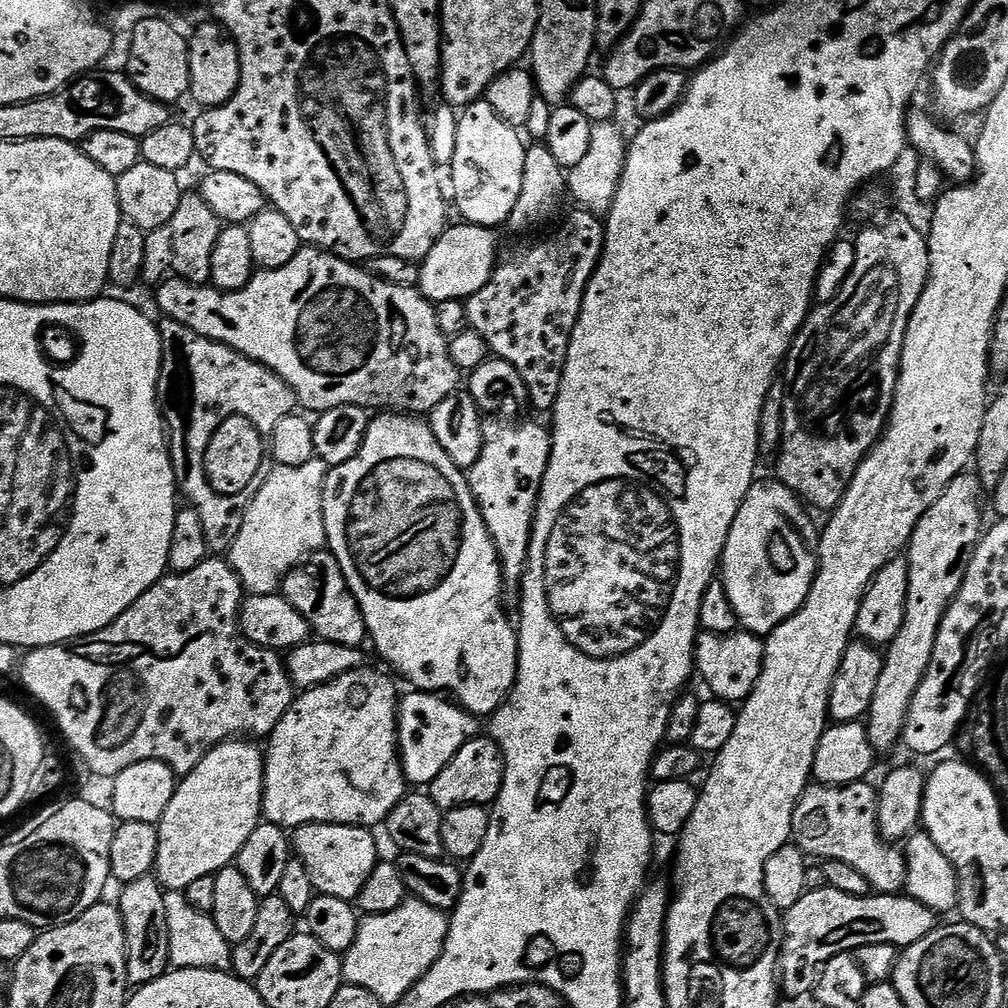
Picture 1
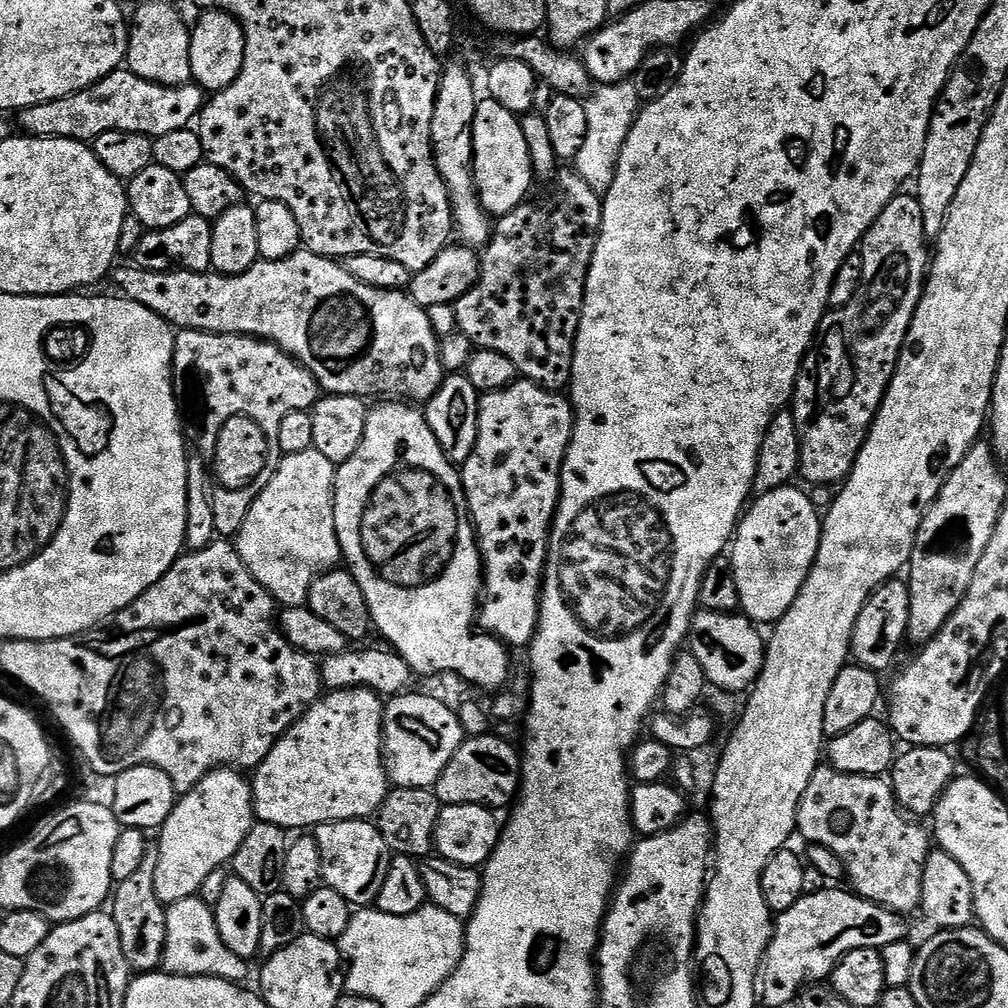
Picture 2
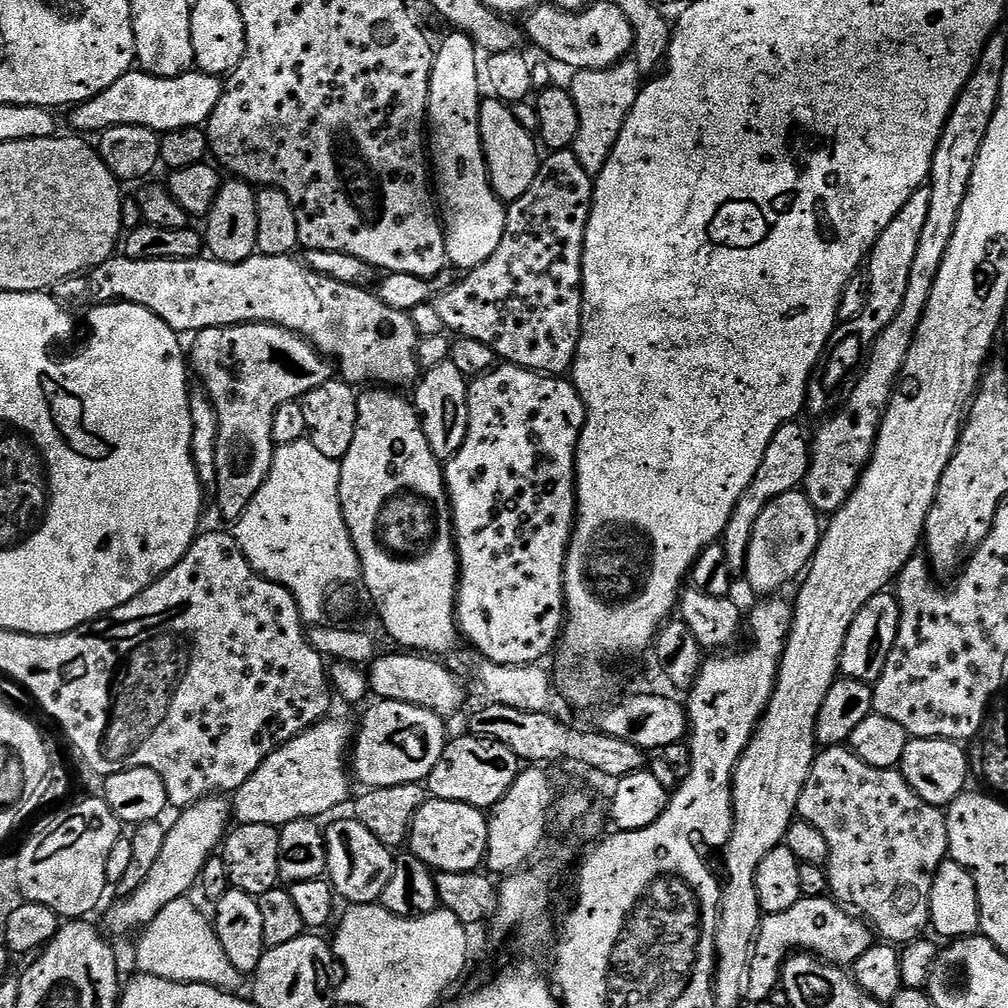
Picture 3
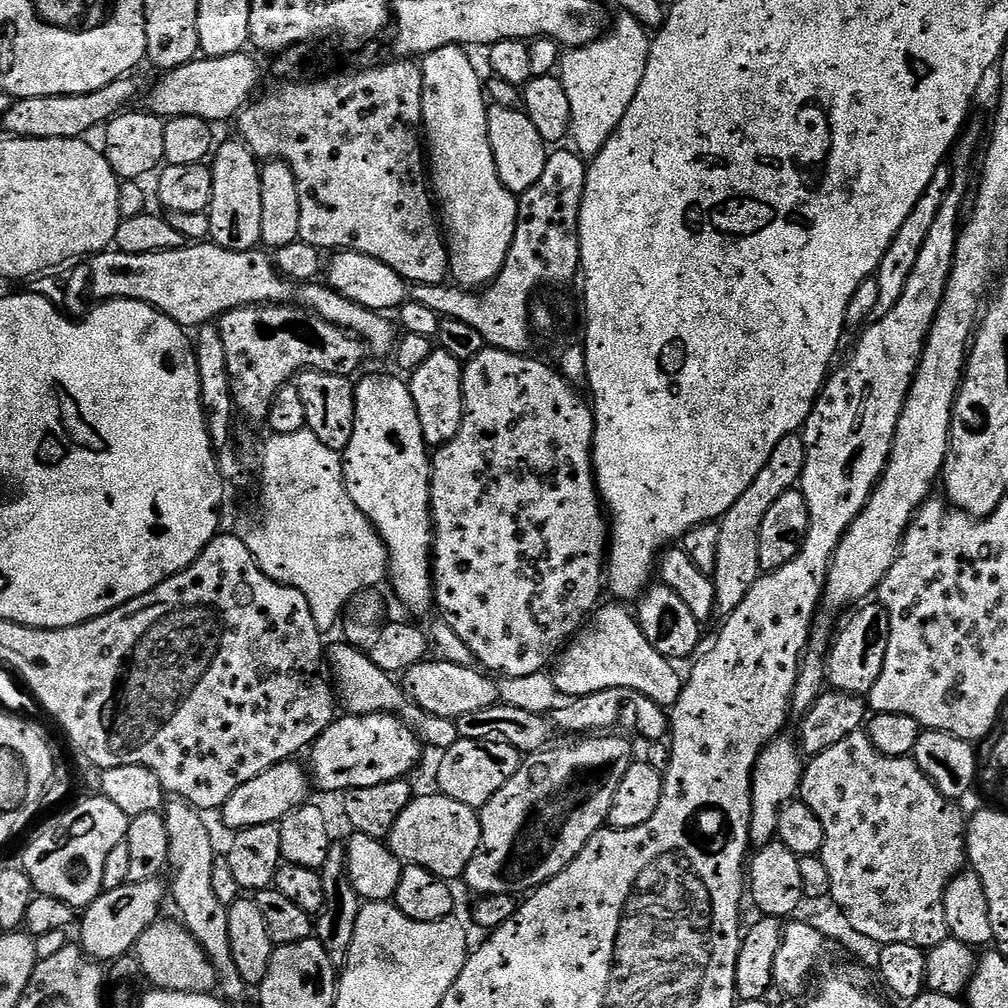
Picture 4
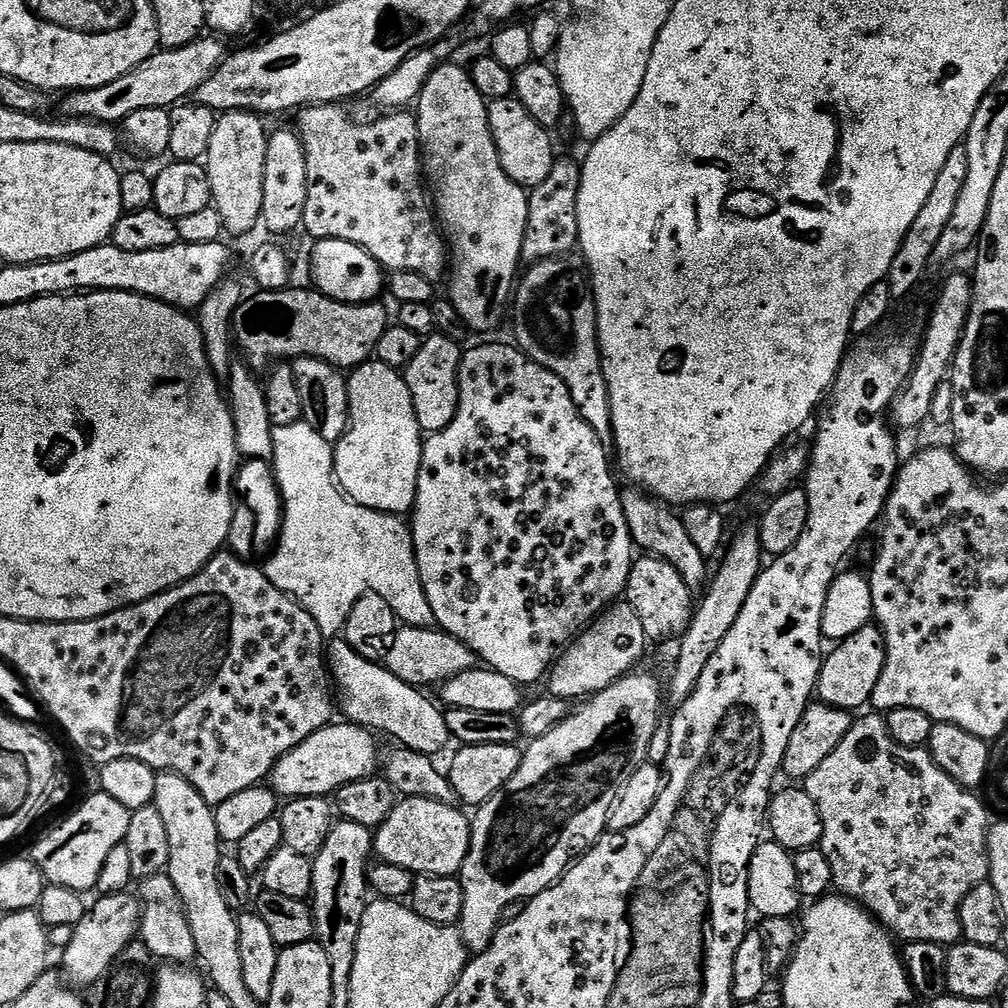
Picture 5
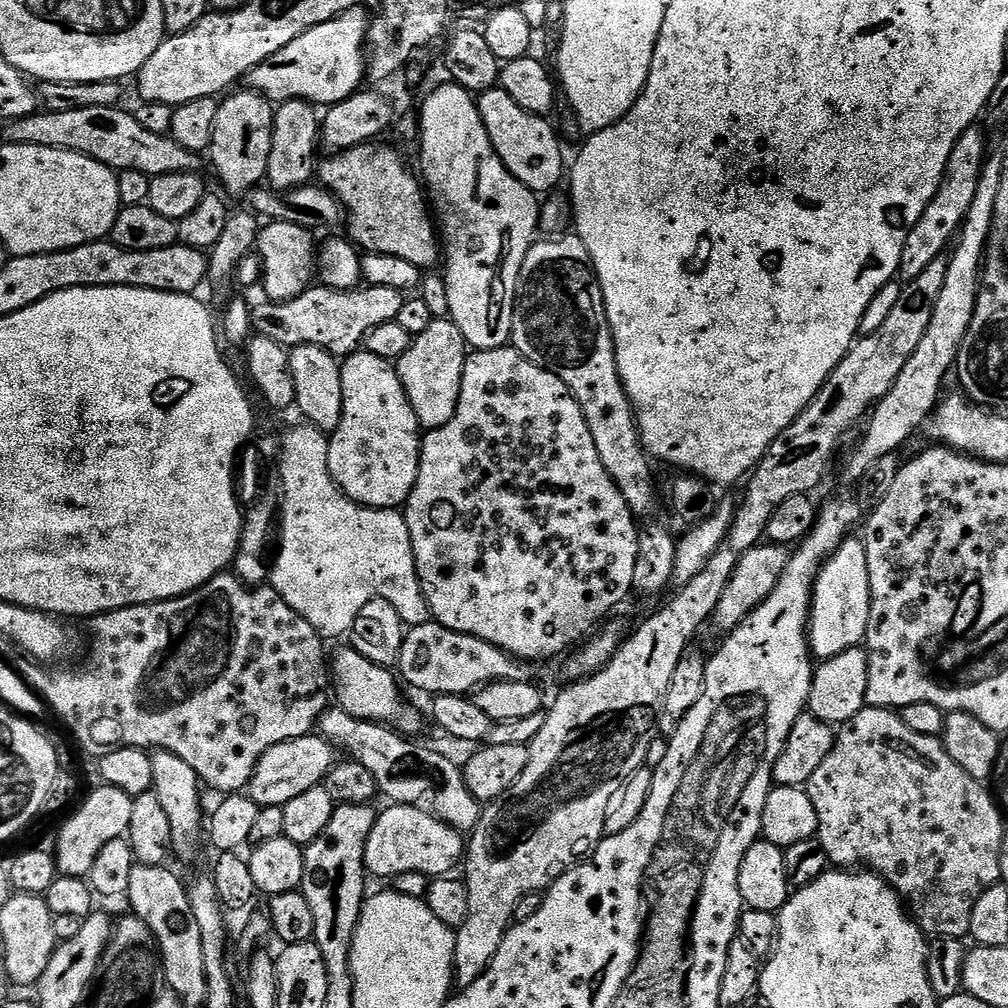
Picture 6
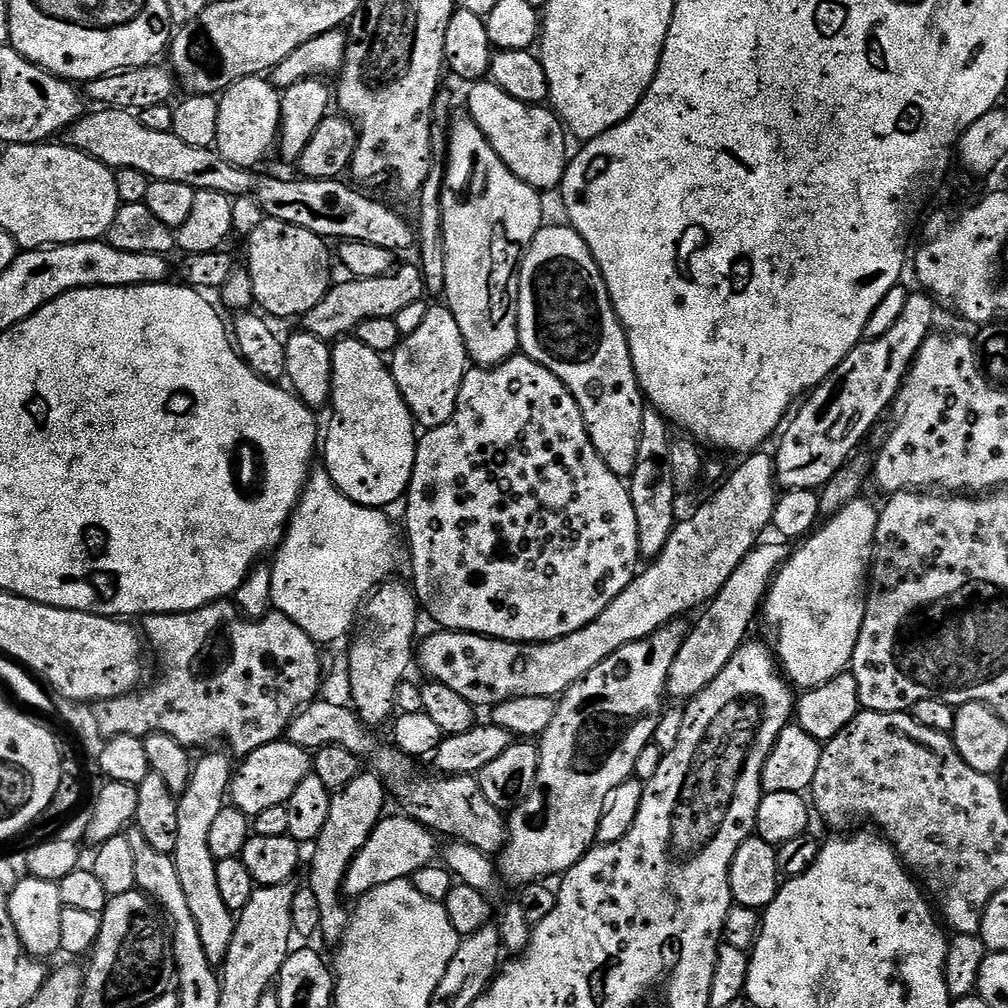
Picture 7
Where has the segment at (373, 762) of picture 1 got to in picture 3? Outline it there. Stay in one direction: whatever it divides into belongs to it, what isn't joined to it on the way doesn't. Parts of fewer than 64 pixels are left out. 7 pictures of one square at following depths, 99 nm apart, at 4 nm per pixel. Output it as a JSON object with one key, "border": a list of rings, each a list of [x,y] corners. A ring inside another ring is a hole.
{"border":[[[325,718],[302,734],[287,740],[269,754],[250,774],[250,778],[234,793],[236,824],[261,824],[280,828],[295,820],[324,818],[353,795],[350,775],[350,749],[354,744],[354,728],[344,720]]]}

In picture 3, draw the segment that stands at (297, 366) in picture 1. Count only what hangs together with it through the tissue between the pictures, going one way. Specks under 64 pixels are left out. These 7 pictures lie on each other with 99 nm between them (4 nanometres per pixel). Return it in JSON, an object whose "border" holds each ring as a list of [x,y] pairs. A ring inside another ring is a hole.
{"border":[[[116,254],[97,268],[89,268],[87,272],[73,276],[63,285],[62,291],[72,296],[73,309],[96,308],[99,304],[110,304],[115,300],[149,308],[154,314],[158,314],[158,318],[165,320],[177,334],[195,334],[207,328],[221,328],[231,324],[277,324],[291,332],[297,332],[317,352],[335,361],[339,375],[350,385],[364,386],[360,384],[366,383],[367,380],[373,380],[376,383],[373,385],[376,386],[415,385],[422,375],[418,351],[421,337],[416,335],[411,315],[391,308],[369,289],[326,278],[309,268],[303,259],[296,259],[295,255],[257,254],[246,258],[241,264],[227,264],[211,258],[135,260],[123,254]]]}

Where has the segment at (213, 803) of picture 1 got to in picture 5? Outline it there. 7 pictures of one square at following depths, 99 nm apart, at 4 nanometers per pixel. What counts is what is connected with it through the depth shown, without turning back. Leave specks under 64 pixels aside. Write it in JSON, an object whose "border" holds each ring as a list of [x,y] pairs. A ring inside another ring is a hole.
{"border":[[[131,891],[119,892],[118,894],[110,894],[109,896],[100,896],[97,901],[98,902],[96,905],[93,903],[91,907],[89,907],[87,914],[84,915],[84,917],[82,918],[82,922],[78,922],[75,928],[71,929],[69,936],[72,937],[69,938],[68,945],[66,945],[64,948],[64,972],[62,971],[62,976],[63,979],[72,986],[77,986],[76,984],[81,984],[81,986],[87,986],[93,984],[94,982],[98,982],[98,978],[102,978],[102,974],[106,974],[106,970],[108,969],[108,967],[116,961],[116,959],[118,958],[118,954],[122,954],[122,950],[126,950],[126,946],[133,943],[133,941],[137,939],[138,933],[140,931],[141,903]]]}

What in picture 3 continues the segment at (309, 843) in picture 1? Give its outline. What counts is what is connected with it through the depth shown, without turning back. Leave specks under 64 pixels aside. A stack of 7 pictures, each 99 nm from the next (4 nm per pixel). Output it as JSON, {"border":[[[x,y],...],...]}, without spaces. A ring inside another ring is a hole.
{"border":[[[355,818],[336,820],[327,825],[324,837],[328,855],[326,876],[337,897],[341,901],[348,900],[349,905],[377,903],[382,890],[386,890],[386,882],[390,882],[390,874],[394,874],[396,856],[393,849],[378,842],[378,838],[374,838],[374,834]]]}

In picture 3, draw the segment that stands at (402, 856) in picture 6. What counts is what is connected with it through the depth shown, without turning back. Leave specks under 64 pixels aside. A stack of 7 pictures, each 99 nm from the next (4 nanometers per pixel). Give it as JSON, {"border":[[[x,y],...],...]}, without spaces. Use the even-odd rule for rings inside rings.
{"border":[[[429,798],[414,818],[407,847],[436,872],[475,872],[488,855],[488,816],[469,804]]]}

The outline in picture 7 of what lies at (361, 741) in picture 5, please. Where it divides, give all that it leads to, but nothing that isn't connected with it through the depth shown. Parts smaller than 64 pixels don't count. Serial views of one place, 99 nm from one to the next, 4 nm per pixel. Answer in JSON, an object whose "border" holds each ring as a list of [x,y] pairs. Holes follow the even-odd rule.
{"border":[[[284,738],[254,750],[249,756],[243,757],[235,769],[230,785],[231,803],[249,818],[262,814],[262,810],[270,810],[270,806],[287,804],[290,794],[298,790],[298,782],[312,772],[312,762],[309,749],[290,744]]]}

